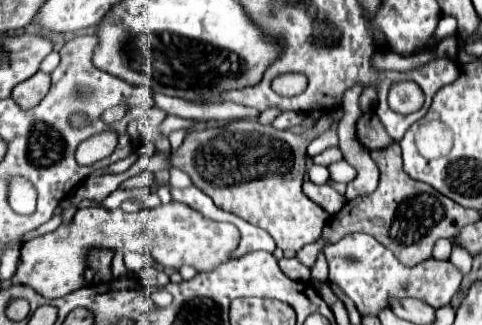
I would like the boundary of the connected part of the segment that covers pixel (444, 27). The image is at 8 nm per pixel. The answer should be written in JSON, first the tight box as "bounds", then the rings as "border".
{"bounds":[435,16,457,40],"border":[[[443,16],[441,22],[439,22],[439,26],[437,26],[435,36],[437,36],[437,40],[439,40],[439,38],[443,38],[443,36],[447,36],[447,34],[455,34],[455,30],[457,30],[457,20],[453,20],[451,16]]]}

